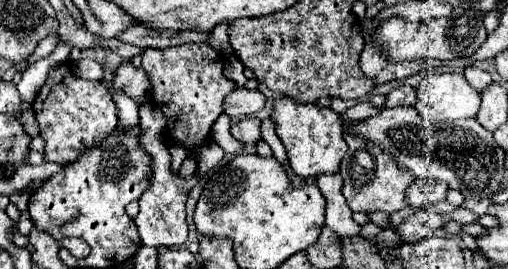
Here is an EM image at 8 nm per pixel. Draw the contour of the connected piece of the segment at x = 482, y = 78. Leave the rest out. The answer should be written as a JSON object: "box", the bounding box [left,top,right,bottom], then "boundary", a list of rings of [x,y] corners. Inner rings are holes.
{"box":[464,66,492,92],"boundary":[[[470,66],[464,70],[464,78],[468,80],[468,84],[476,90],[476,92],[482,92],[486,90],[490,84],[492,84],[492,78],[486,70],[482,70],[480,66]]]}

